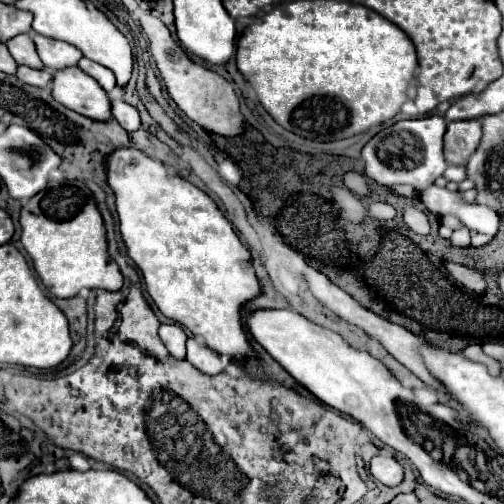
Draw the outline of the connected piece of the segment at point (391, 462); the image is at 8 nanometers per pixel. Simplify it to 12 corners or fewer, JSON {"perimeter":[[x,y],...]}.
{"perimeter":[[374,456],[370,472],[384,486],[398,486],[404,468],[392,456]]}

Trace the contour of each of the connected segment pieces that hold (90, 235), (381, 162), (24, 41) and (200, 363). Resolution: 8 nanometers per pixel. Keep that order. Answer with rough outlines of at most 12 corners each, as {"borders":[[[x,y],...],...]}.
{"borders":[[[88,188],[22,206],[22,246],[56,298],[122,288]],[[442,116],[400,120],[362,150],[366,176],[422,192],[446,170]],[[30,34],[6,42],[18,64],[42,70]],[[188,340],[186,360],[200,372],[216,376],[224,370],[220,356]]]}

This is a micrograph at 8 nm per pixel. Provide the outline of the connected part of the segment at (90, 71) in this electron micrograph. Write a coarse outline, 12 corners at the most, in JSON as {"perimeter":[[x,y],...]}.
{"perimeter":[[82,58],[78,68],[92,76],[106,92],[116,86],[114,74]]}

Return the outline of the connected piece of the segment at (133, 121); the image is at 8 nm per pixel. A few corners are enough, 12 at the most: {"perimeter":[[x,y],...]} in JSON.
{"perimeter":[[110,98],[112,118],[128,132],[140,128],[138,110]]}

